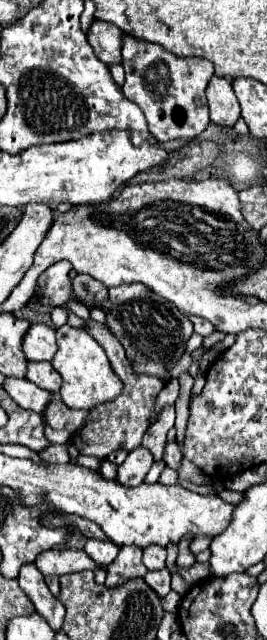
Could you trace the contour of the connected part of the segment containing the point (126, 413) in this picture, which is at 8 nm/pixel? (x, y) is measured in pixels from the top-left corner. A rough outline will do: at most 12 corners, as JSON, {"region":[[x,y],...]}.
{"region":[[94,320],[104,346],[122,380],[120,396],[88,412],[72,434],[80,454],[106,458],[140,446],[164,384],[136,374],[122,344]]}

